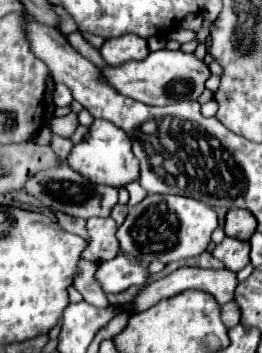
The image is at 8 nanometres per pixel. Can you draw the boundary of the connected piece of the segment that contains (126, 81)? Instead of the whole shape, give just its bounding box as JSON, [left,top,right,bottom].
[101,50,211,106]

